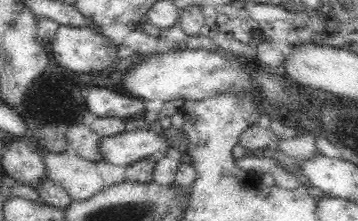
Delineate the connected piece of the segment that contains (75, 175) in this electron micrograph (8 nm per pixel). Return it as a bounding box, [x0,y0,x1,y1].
[43,153,106,201]

